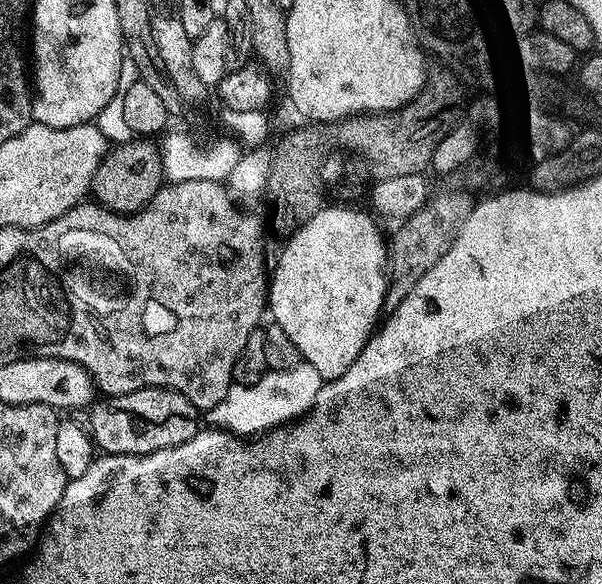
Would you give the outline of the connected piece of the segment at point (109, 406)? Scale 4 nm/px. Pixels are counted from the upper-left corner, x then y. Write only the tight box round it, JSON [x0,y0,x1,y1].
[86,388,202,456]

